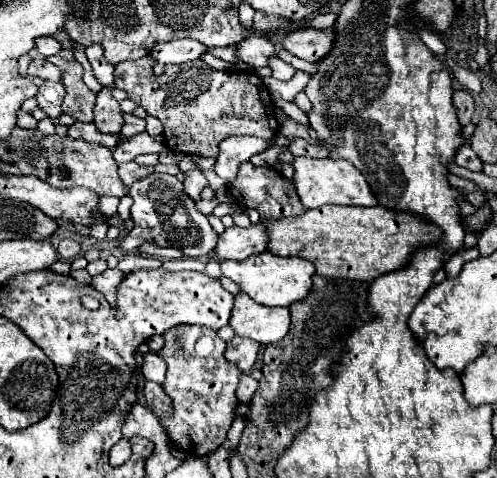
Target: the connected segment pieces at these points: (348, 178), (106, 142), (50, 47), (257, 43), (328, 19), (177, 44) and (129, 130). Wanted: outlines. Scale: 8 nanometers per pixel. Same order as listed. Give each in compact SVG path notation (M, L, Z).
M294 157L292 167L294 167L292 183L294 183L296 193L302 199L302 205L306 209L316 209L322 205L358 205L358 207L374 207L376 205L370 185L366 183L364 175L350 161Z
M76 121L74 125L68 127L68 135L72 139L82 139L82 141L104 145L104 147L114 147L118 143L116 135L104 135L102 131L98 131L94 127L94 123L80 123L80 121Z
M40 37L40 39L36 39L36 51L44 57L58 55L58 51L62 51L62 43L56 41L54 37Z
M252 35L238 43L238 55L242 61L250 63L252 67L262 69L268 65L268 59L274 55L274 47L268 39L260 35Z
M326 13L326 15L316 15L312 21L308 21L304 27L308 29L328 29L336 21L336 13Z
M172 39L168 43L158 43L152 49L152 57L162 63L188 63L194 59L200 59L204 53L208 51L208 47L200 41L194 39Z
M126 115L124 119L126 119L126 123L124 123L122 131L120 131L124 137L132 137L134 133L140 133L140 131L146 129L146 121L136 117L136 115Z

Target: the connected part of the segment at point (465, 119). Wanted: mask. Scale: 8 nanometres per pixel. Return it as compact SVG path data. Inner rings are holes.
M460 89L460 91L454 91L452 99L454 99L454 105L458 109L460 123L468 125L470 117L472 117L472 111L474 111L474 97L466 89Z

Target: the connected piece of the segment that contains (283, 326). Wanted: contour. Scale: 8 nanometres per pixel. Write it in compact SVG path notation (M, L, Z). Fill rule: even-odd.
M238 293L228 325L238 337L254 339L260 345L278 343L290 329L290 311L288 307L258 305L244 293Z

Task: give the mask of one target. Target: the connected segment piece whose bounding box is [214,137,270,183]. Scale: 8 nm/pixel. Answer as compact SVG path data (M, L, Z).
M230 137L220 143L220 155L214 165L214 173L224 179L226 183L232 183L238 177L238 165L248 161L252 155L264 151L270 145L266 139L258 137Z

